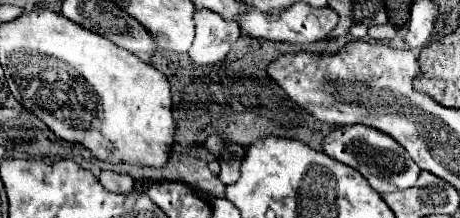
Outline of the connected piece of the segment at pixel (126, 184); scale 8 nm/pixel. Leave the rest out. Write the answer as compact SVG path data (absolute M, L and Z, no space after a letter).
M101 171L99 181L107 191L127 193L133 187L133 177L129 173L115 173L115 171Z

